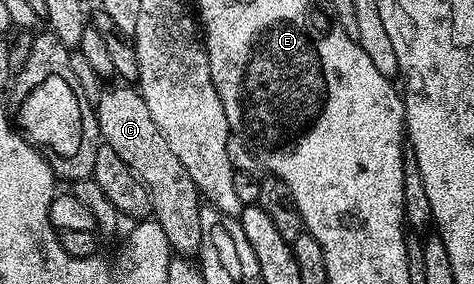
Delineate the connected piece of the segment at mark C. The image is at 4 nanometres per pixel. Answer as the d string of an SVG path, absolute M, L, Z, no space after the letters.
M128 84L116 85L120 86L104 88L94 106L103 145L114 148L118 157L139 176L142 184L146 184L154 221L162 224L162 232L166 232L166 240L173 251L180 256L199 255L202 195L194 180L190 180L190 172L182 168L182 160L178 160L170 144L166 144L166 136L162 136L158 124L154 124L154 116L150 116L150 108L146 108L146 100L142 100L139 89L132 87L131 90Z

